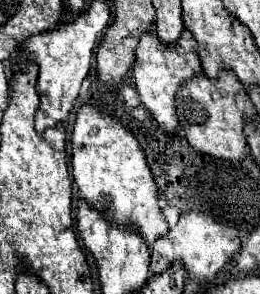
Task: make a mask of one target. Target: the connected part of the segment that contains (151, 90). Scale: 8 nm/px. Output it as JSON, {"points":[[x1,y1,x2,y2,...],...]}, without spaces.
{"points":[[154,29,140,37,140,43,136,47,134,83,136,83,136,89,140,93,142,103,154,115,154,119,160,123,160,127,164,127,166,131,176,131,178,129,176,105,174,105,176,91,178,91,182,81,186,81,186,79,194,77,198,71,202,71,202,65,200,65,194,35,190,31,182,31,178,41,174,41,174,45,166,45,166,47,156,37,158,35,154,33]]}

